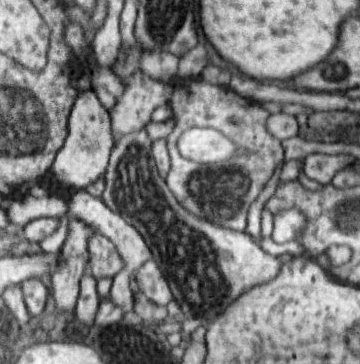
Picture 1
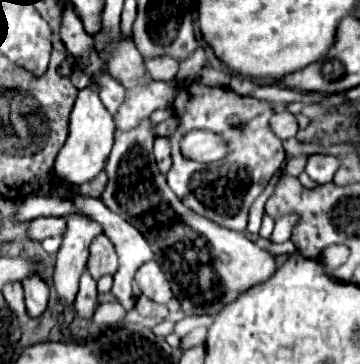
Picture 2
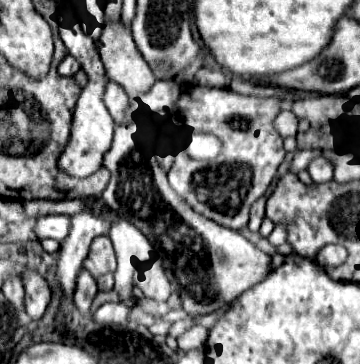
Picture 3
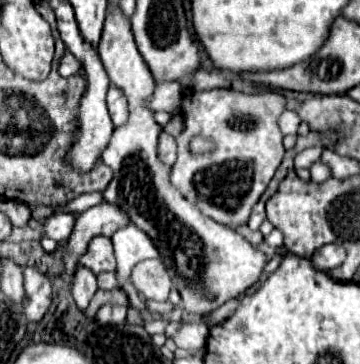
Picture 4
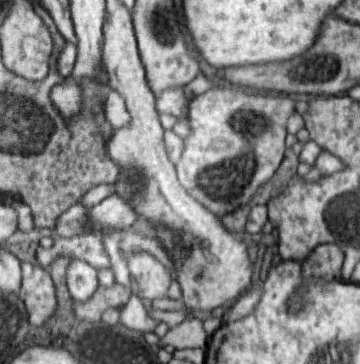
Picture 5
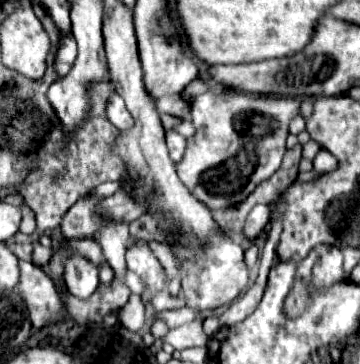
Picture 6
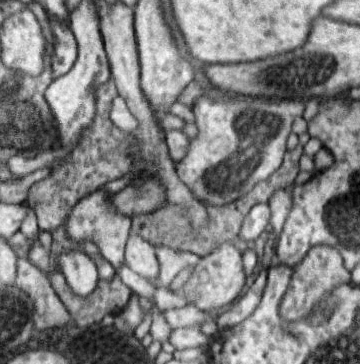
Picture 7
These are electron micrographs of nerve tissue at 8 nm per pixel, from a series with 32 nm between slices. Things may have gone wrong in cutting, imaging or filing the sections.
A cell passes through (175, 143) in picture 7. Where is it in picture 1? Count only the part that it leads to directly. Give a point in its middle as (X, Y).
(160, 147)

